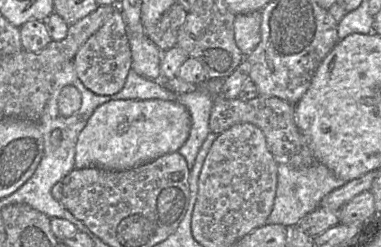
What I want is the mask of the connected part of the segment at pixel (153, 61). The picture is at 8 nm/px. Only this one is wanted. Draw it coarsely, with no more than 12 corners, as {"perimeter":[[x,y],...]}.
{"perimeter":[[129,32],[131,68],[161,80],[162,51],[144,32]]}

